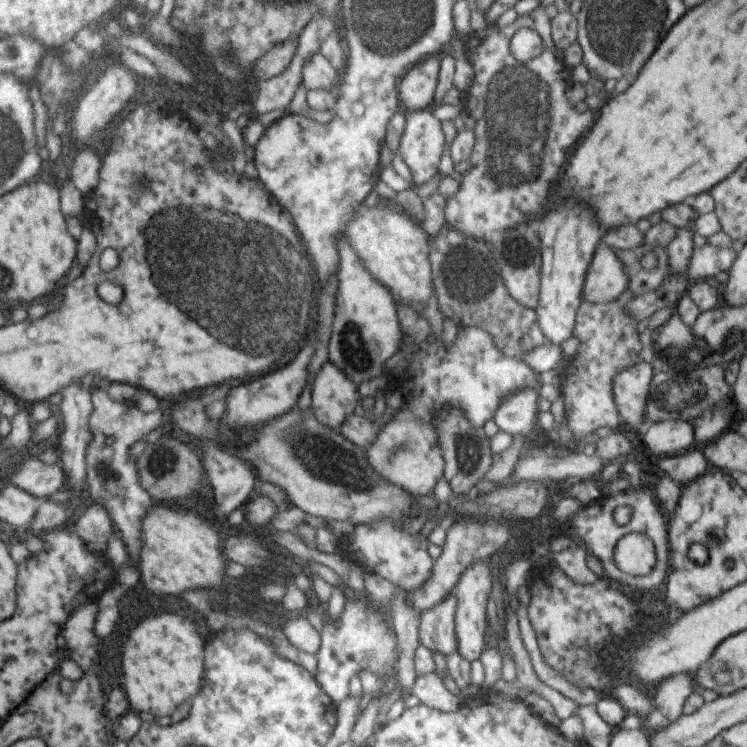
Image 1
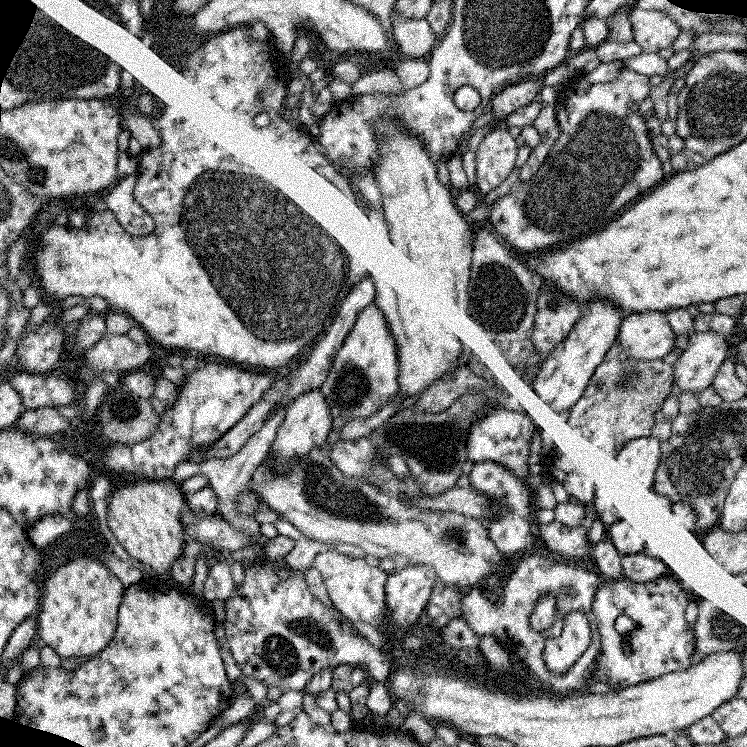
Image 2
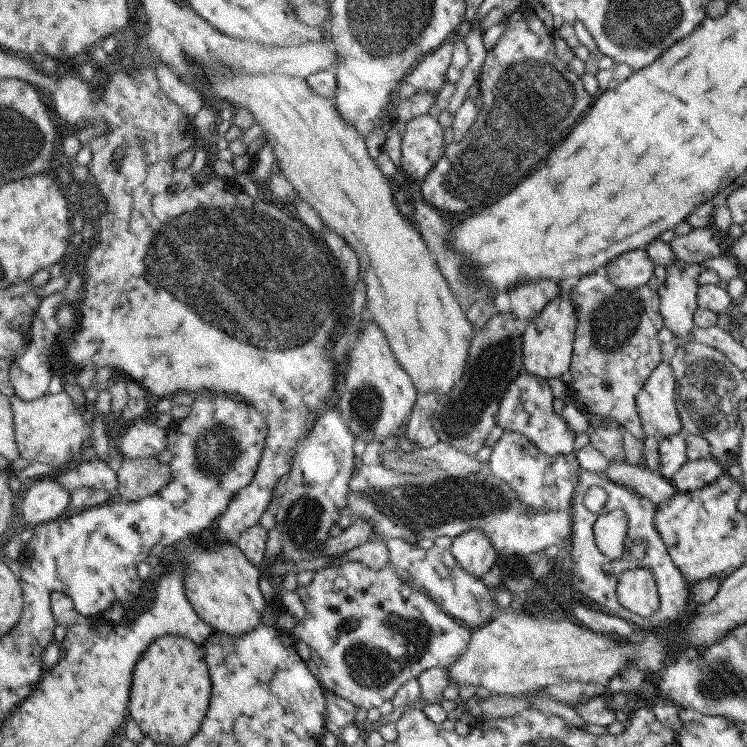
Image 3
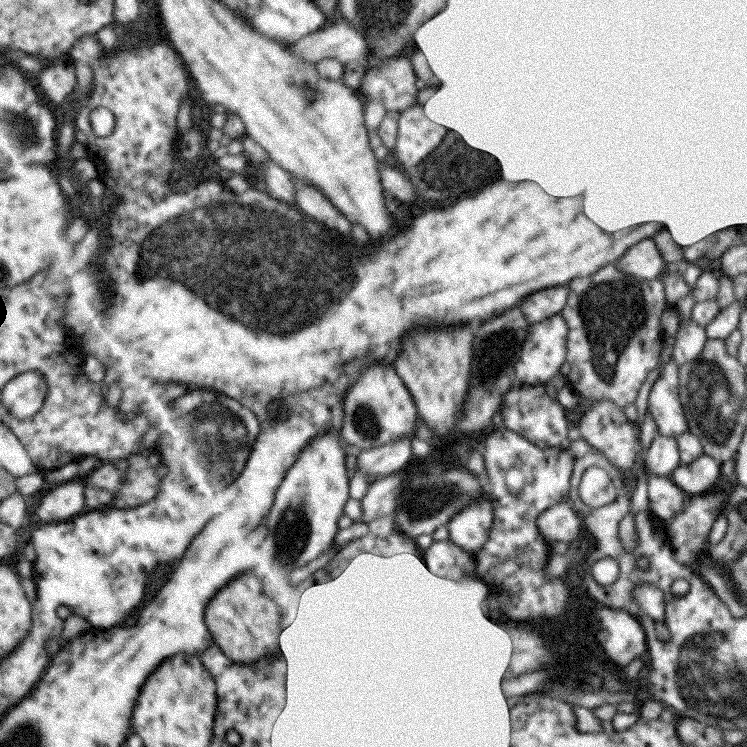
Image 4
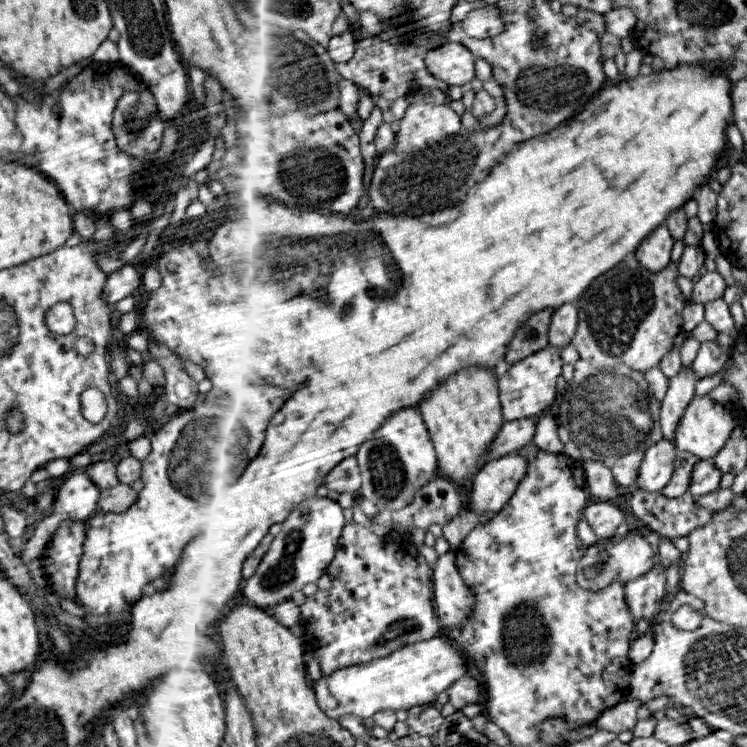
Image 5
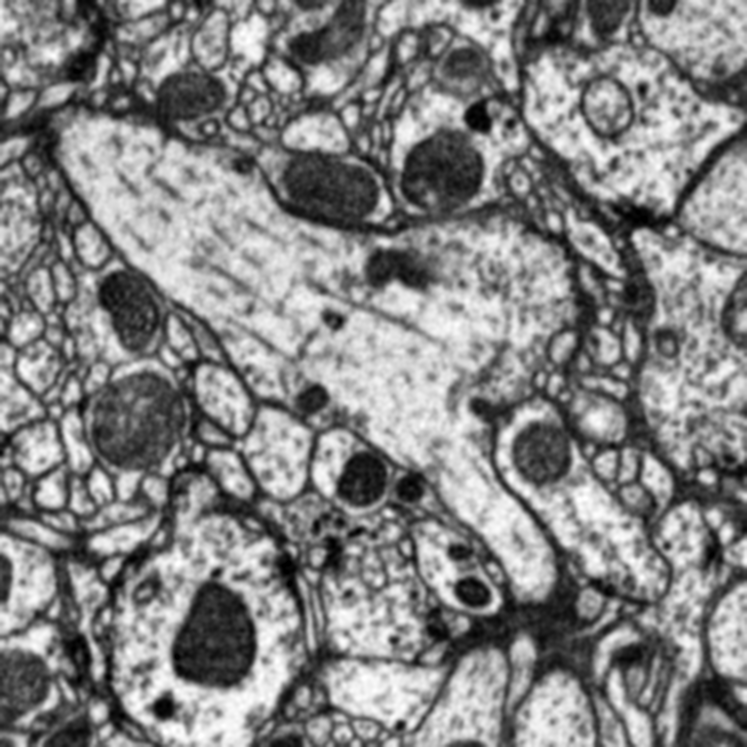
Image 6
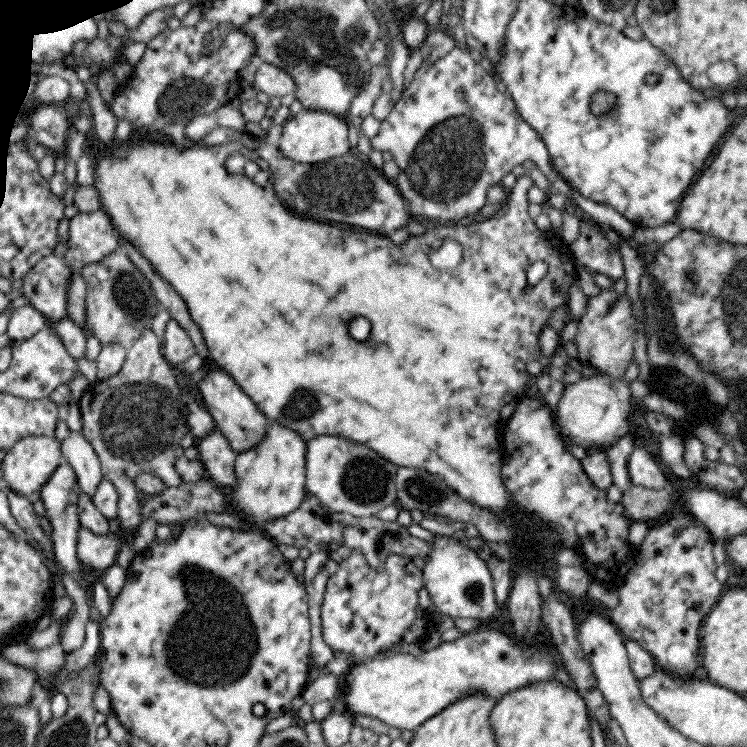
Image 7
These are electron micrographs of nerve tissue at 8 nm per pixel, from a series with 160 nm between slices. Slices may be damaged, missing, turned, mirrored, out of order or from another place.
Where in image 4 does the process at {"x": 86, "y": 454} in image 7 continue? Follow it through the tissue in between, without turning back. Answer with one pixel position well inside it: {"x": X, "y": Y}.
{"x": 689, "y": 340}

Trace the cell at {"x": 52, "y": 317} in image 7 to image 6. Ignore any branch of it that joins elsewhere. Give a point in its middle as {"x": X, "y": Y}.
{"x": 40, "y": 290}

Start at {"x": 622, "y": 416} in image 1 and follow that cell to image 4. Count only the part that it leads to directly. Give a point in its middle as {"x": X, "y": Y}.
{"x": 665, "y": 409}

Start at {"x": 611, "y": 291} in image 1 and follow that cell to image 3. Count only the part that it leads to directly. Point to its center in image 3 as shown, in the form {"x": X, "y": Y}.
{"x": 633, "y": 270}

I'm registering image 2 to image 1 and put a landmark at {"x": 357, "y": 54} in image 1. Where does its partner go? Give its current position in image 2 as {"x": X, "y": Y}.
{"x": 462, "y": 50}

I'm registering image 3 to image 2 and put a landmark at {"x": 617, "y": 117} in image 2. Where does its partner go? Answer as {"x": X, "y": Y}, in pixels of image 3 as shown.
{"x": 529, "y": 64}

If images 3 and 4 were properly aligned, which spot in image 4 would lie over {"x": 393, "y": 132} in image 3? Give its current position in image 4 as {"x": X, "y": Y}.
{"x": 389, "y": 125}

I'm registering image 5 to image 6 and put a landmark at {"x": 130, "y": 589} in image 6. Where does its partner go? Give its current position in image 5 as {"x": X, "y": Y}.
{"x": 617, "y": 582}

